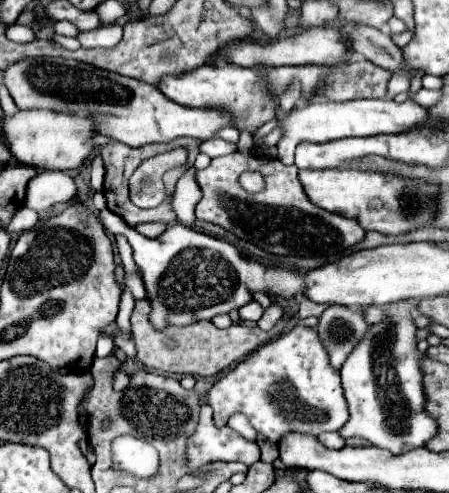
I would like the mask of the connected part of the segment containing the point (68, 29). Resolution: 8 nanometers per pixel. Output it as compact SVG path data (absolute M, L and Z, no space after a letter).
M56 21L54 23L54 33L68 35L68 37L76 37L78 35L78 29L70 21Z

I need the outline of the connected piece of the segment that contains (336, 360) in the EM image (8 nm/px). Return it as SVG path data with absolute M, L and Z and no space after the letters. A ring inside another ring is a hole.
M330 305L318 319L318 335L324 345L324 349L330 355L330 363L334 369L340 371L344 365L344 359L350 355L350 351L364 339L368 333L368 323L364 319L362 309L350 309L340 305Z

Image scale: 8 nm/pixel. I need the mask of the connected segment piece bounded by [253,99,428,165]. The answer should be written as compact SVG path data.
M354 99L344 103L332 103L332 101L312 101L310 105L302 109L292 109L284 119L274 119L260 127L253 135L254 145L263 146L264 135L272 129L282 129L282 139L278 141L278 159L284 165L294 163L294 149L300 143L326 143L342 137L370 137L380 133L404 133L416 125L420 125L424 119L428 119L426 109L418 107L412 101L406 103L394 103L386 99Z

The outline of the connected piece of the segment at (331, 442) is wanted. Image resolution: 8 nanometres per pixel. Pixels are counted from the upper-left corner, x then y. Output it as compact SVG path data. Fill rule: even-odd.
M322 433L318 439L320 439L320 443L328 445L330 449L340 449L344 445L344 439L340 439L338 433Z

